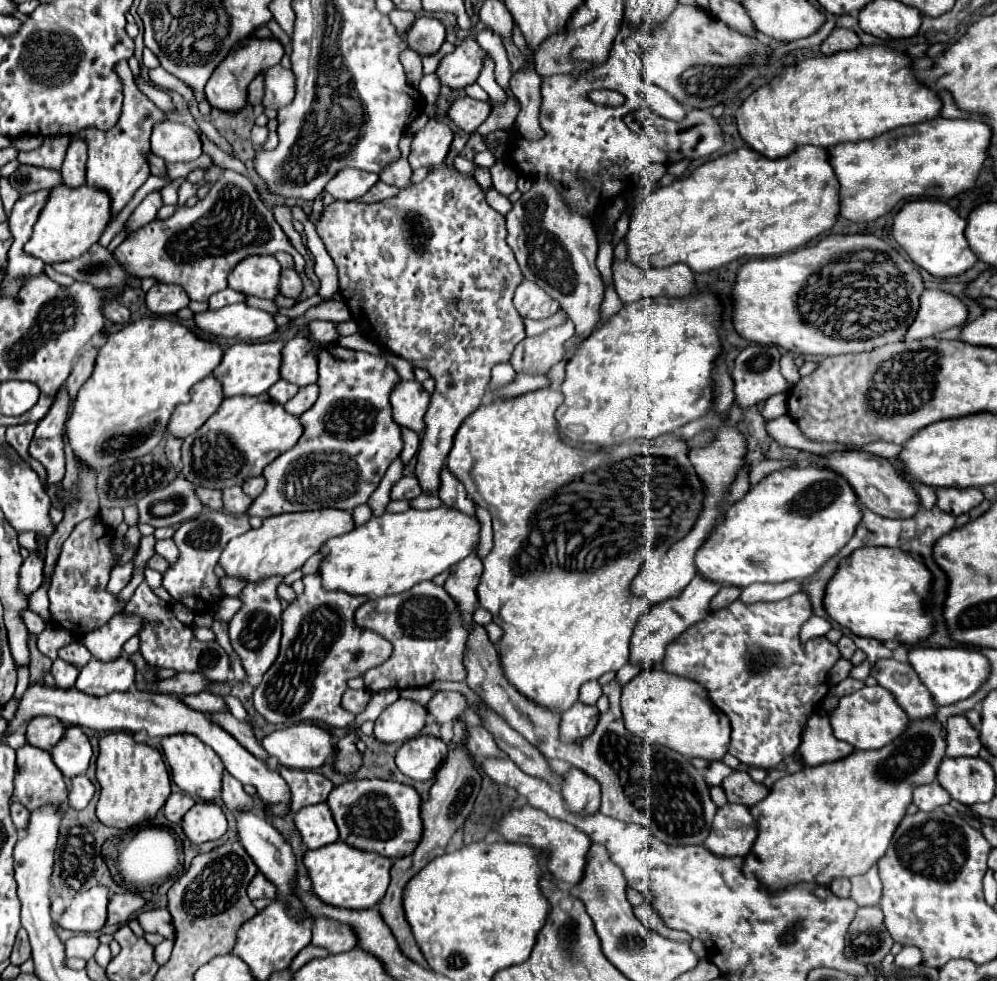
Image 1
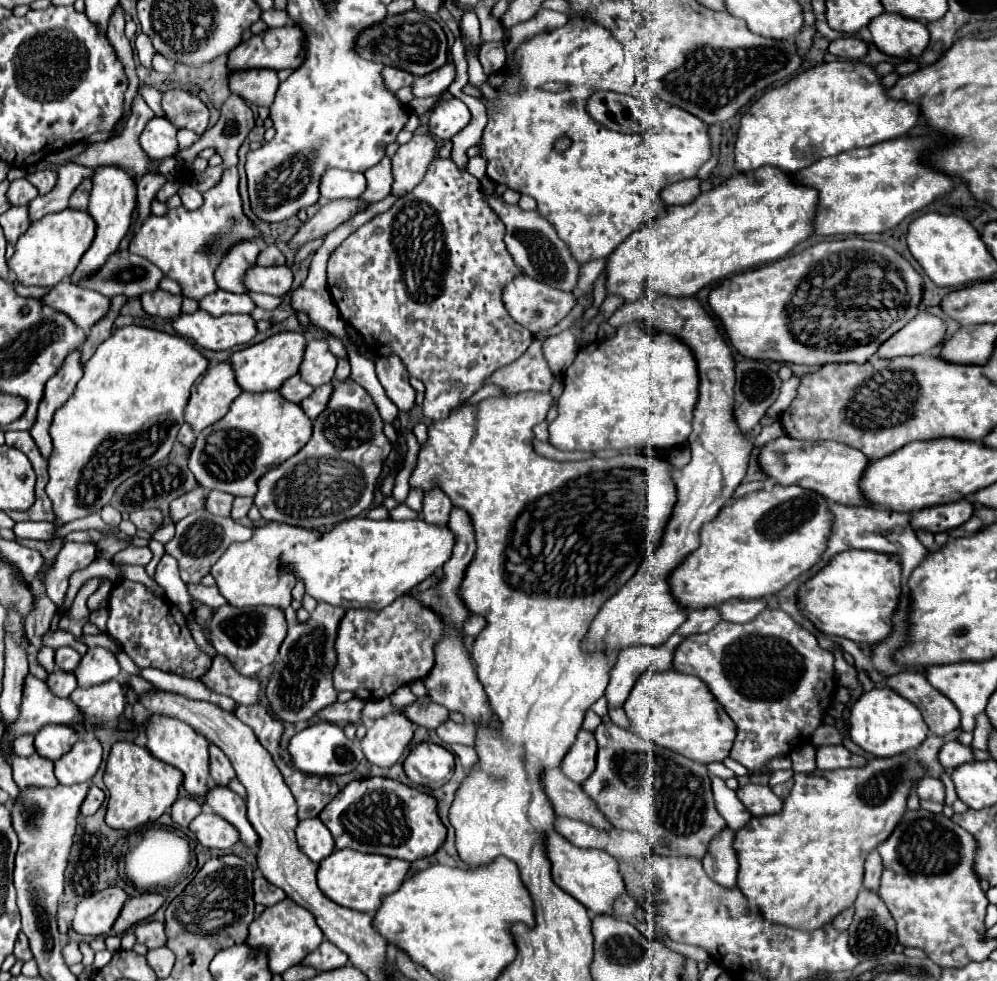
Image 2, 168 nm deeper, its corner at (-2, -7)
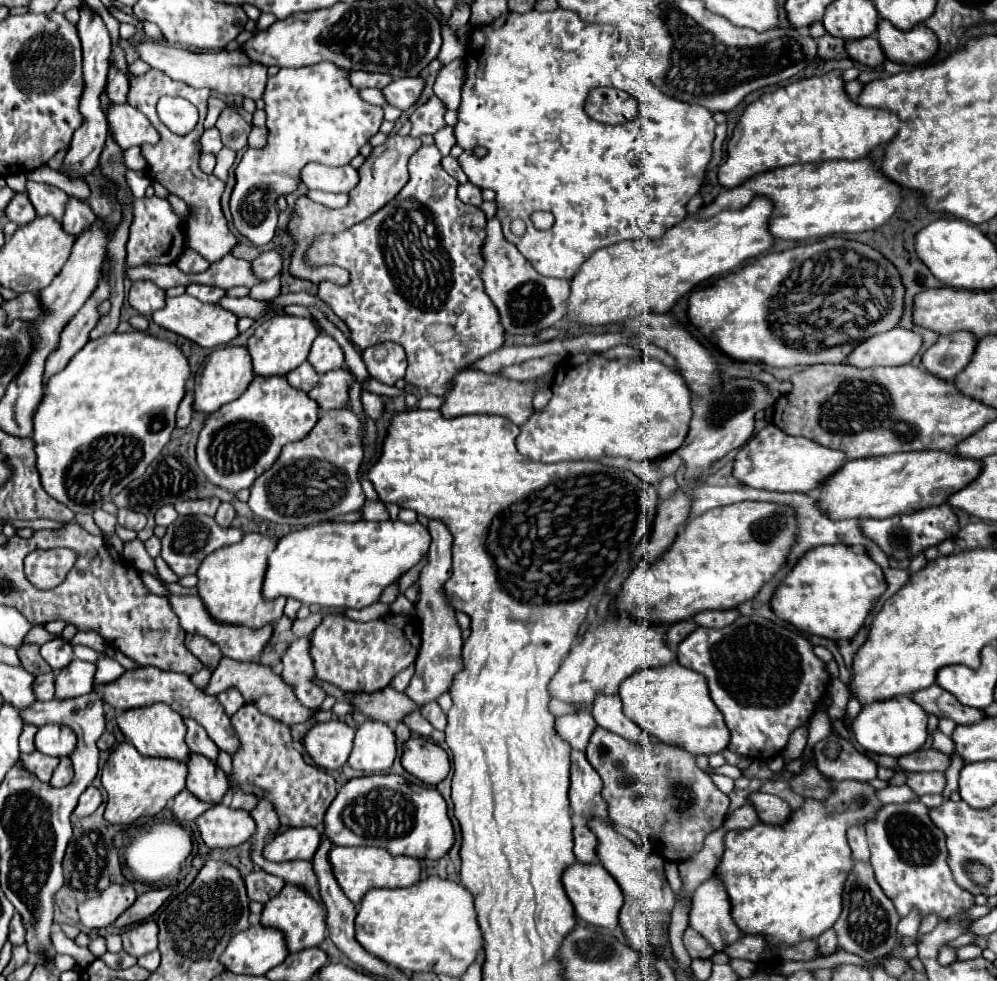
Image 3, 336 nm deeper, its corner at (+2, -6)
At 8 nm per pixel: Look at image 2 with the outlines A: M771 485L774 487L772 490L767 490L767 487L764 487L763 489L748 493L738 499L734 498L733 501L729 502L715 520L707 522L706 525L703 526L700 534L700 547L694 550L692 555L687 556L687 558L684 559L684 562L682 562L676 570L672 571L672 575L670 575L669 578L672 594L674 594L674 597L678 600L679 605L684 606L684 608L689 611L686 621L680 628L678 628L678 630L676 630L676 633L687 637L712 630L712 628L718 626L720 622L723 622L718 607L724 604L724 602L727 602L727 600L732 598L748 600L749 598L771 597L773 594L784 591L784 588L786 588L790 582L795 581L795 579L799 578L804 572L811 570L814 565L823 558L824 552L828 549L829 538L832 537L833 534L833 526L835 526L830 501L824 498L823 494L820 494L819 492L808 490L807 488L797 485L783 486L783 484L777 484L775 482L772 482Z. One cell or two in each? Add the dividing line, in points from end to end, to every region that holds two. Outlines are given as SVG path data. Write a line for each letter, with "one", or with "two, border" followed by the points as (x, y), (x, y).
A: two, border (717, 607), (698, 607), (692, 608), (689, 611)

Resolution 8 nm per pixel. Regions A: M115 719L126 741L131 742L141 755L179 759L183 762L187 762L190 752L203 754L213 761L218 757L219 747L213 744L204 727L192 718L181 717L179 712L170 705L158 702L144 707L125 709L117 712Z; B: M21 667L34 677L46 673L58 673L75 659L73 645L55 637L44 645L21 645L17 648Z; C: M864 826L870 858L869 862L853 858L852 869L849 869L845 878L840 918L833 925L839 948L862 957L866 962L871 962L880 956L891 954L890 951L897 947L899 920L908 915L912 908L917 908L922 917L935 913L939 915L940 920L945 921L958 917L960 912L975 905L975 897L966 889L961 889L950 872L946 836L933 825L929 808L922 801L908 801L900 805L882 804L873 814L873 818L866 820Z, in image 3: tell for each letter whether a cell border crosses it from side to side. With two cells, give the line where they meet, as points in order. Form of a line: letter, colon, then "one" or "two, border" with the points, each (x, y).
A: two, border (183, 718), (184, 743), (190, 751)
B: two, border (40, 646), (39, 654), (41, 658), (54, 672)
C: two, border (869, 862), (877, 883), (890, 899), (900, 918)

